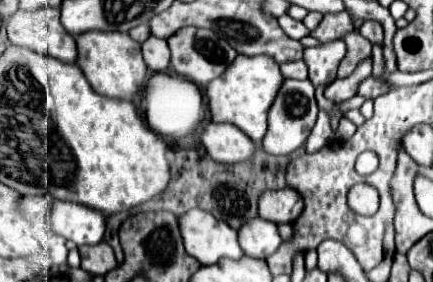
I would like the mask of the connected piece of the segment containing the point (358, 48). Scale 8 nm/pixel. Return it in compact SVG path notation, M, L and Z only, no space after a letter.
M350 31L346 33L344 37L344 43L346 43L346 55L338 67L338 77L348 77L352 75L352 71L356 69L356 65L368 57L372 53L372 49L368 47L370 41L366 41L358 31Z

